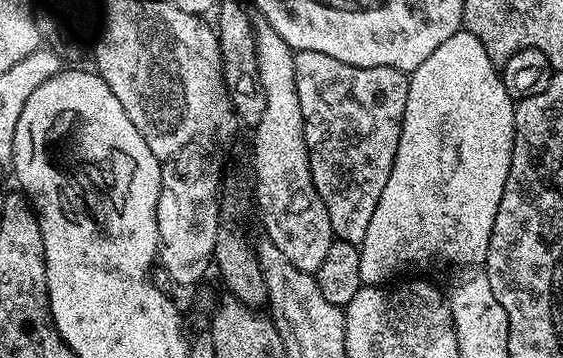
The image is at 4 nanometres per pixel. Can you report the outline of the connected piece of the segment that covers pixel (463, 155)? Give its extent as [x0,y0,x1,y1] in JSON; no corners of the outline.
[358,32,515,285]

